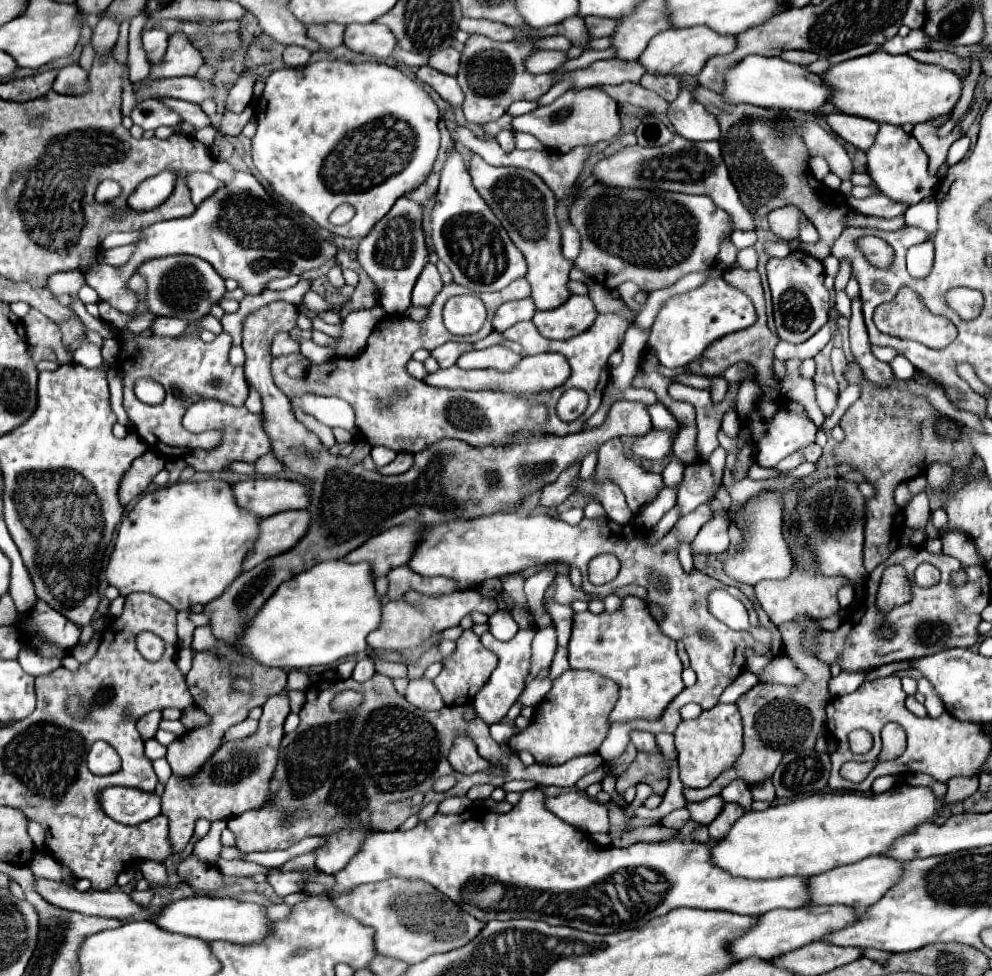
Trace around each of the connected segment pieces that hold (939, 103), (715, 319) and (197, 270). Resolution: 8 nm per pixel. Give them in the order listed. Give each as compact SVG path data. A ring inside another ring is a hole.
M882 47L870 55L838 63L822 77L830 87L834 87L830 103L836 105L840 113L868 117L890 125L916 125L938 115L952 113L962 95L962 81L954 71L918 63L910 55L890 55Z
M714 271L700 287L666 301L652 325L648 347L658 355L664 367L686 367L690 361L700 357L712 341L738 329L750 327L754 325L754 321L756 311L752 301L742 291L728 285L722 279L720 271Z
M170 255L170 257L156 257L144 261L136 273L146 279L146 305L148 311L154 315L178 317L186 321L202 319L210 313L210 307L220 303L226 293L224 279L216 273L216 269L198 257L190 255Z

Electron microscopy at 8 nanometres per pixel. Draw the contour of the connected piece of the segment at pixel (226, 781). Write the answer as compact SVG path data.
M286 693L274 695L264 703L264 713L258 721L254 735L234 743L236 755L232 755L232 741L222 743L210 761L190 779L182 781L180 777L170 777L166 791L161 795L161 812L170 819L170 837L174 843L174 853L182 851L190 837L194 835L196 819L230 819L250 809L260 809L270 803L270 781L278 763L278 749L284 737L284 719L290 713Z

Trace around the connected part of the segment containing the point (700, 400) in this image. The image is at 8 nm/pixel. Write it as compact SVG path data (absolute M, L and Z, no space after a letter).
M672 383L670 397L678 399L678 401L688 401L696 407L696 423L698 423L696 449L698 449L700 457L708 459L710 453L718 447L716 435L718 435L718 429L722 423L722 415L728 407L736 405L736 393L738 393L738 383L730 383L726 399L720 405L716 405L716 409L714 409L714 403L712 403L708 391L700 391L700 389L682 385L682 383Z

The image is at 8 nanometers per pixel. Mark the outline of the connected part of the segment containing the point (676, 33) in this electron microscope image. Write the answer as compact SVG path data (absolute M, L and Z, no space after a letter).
M696 25L690 29L668 29L664 33L658 33L646 47L646 51L640 55L640 63L646 67L648 73L658 75L698 75L702 71L702 65L710 57L726 55L734 49L736 37L734 35L720 35L704 25Z

